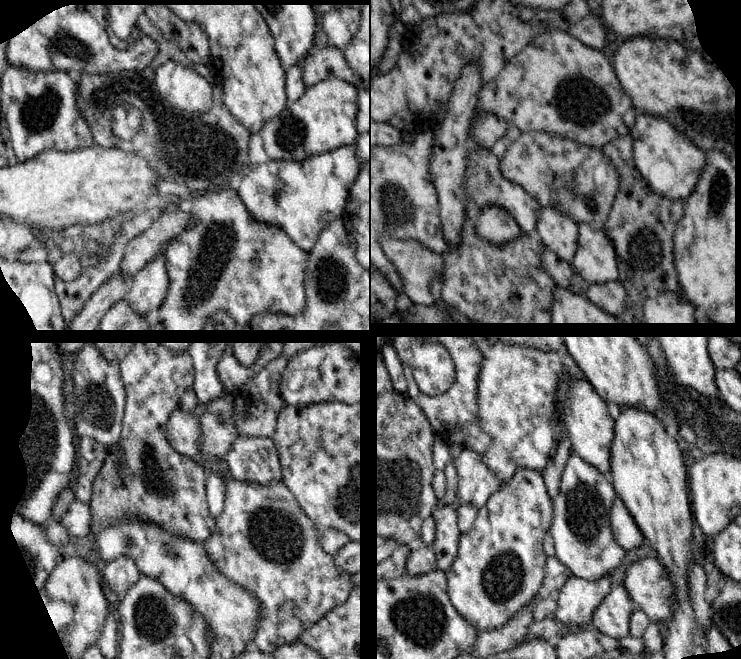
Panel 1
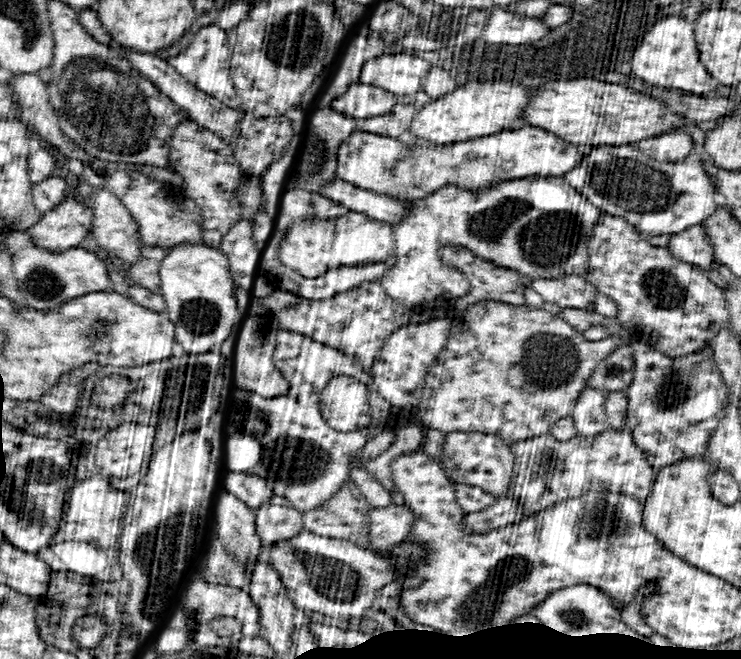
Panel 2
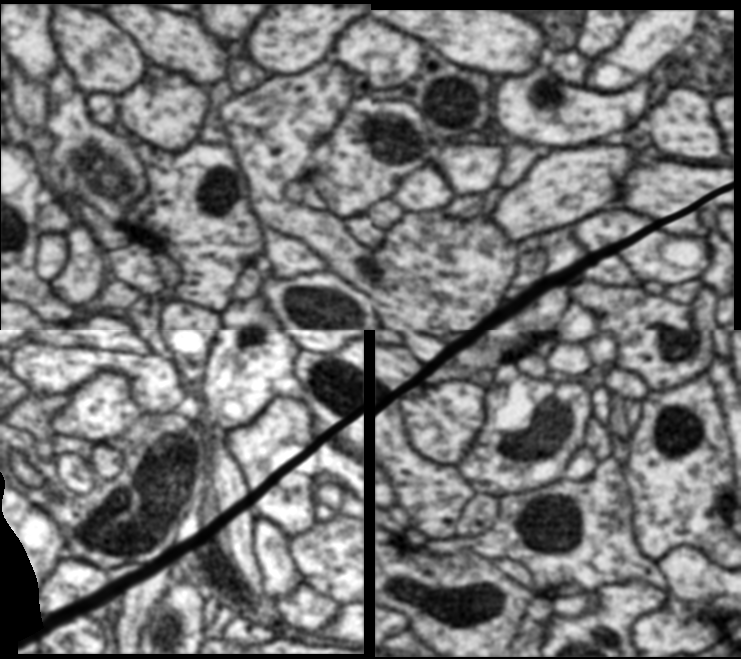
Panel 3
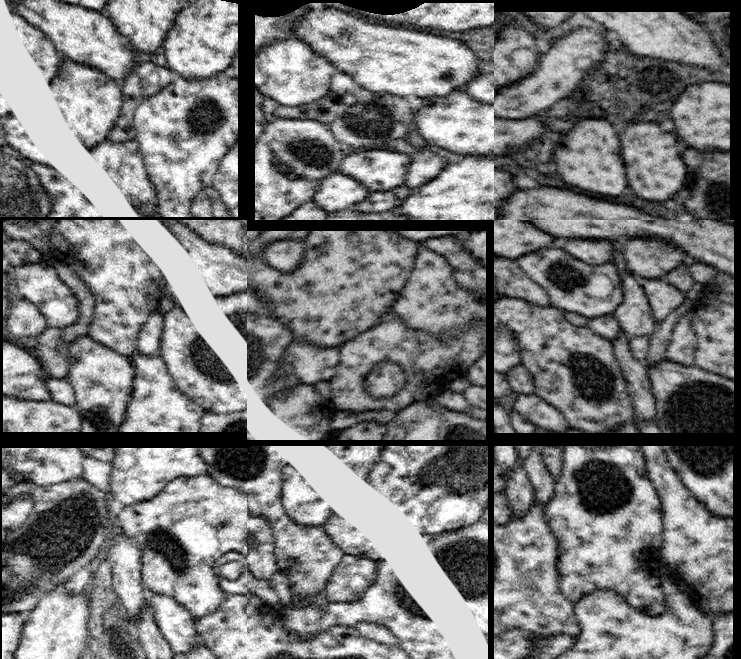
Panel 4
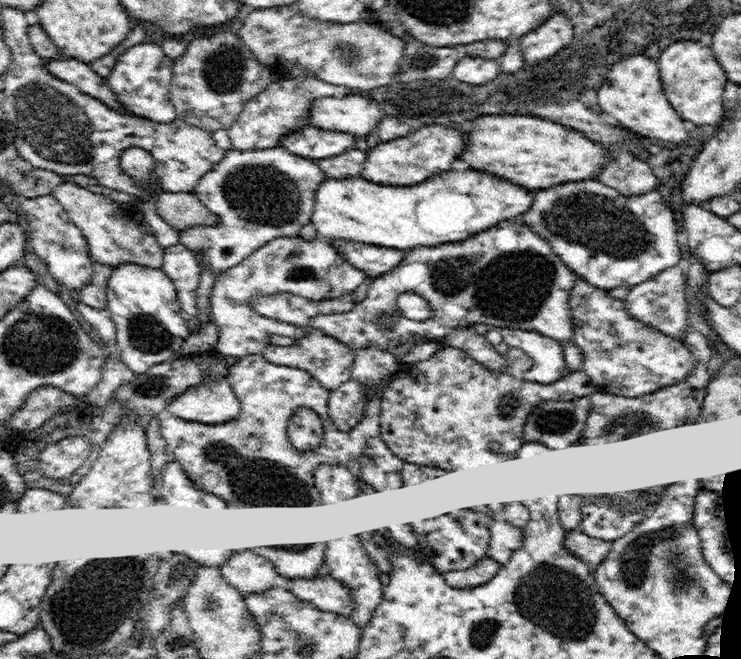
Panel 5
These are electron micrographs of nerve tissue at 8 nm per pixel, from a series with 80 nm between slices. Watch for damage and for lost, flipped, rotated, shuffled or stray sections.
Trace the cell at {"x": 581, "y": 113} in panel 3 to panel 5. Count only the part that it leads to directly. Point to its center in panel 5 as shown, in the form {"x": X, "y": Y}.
{"x": 474, "y": 71}

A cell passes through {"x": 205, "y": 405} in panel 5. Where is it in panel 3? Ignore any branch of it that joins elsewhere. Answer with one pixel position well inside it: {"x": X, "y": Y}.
{"x": 251, "y": 362}

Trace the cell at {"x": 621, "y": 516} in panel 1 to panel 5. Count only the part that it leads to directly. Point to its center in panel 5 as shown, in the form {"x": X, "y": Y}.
{"x": 631, "y": 178}

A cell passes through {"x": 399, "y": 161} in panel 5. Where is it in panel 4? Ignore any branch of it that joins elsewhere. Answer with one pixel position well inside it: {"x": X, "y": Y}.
{"x": 481, "y": 191}

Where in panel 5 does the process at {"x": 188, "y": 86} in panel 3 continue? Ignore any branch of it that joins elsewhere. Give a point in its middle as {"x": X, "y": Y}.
{"x": 84, "y": 18}

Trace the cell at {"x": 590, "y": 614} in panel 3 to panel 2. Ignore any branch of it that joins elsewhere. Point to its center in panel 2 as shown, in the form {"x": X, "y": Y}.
{"x": 583, "y": 618}

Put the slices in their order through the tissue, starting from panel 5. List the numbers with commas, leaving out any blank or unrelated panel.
5, 2, 1, 4, 3

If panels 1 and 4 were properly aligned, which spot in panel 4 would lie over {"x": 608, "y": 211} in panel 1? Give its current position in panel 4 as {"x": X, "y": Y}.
{"x": 328, "y": 143}

